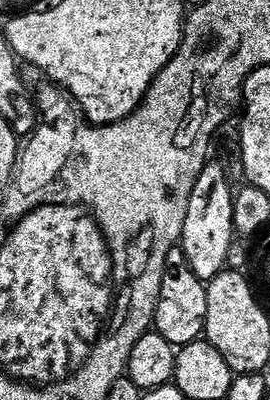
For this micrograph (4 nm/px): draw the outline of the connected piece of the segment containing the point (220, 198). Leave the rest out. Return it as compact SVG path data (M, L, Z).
M215 161L209 162L194 185L190 205L186 213L186 225L182 236L182 250L192 267L192 272L205 281L209 281L227 265L227 250L234 240L232 208L234 187L228 184L224 171Z

